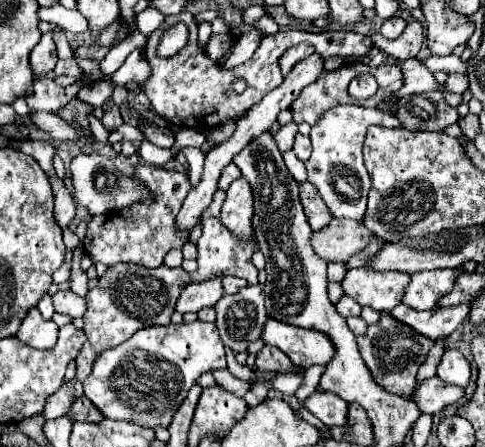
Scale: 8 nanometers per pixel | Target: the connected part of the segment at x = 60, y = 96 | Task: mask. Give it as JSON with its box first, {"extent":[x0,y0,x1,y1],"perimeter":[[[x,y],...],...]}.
{"extent":[25,74,92,112],"perimeter":[[[85,74],[83,80],[75,82],[71,85],[61,88],[53,82],[53,78],[35,78],[33,82],[33,94],[25,96],[27,100],[27,106],[37,112],[37,110],[43,110],[43,112],[57,112],[61,110],[77,92],[86,83],[92,83],[89,75]]]}

